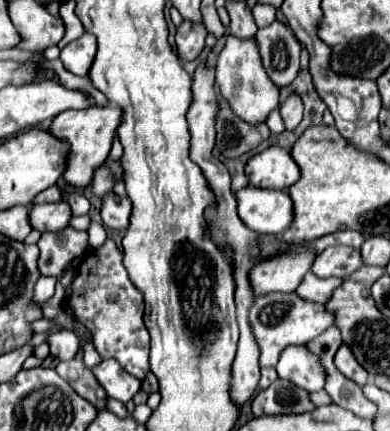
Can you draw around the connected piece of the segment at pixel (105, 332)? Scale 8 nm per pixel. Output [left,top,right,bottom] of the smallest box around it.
[63,238,149,380]

